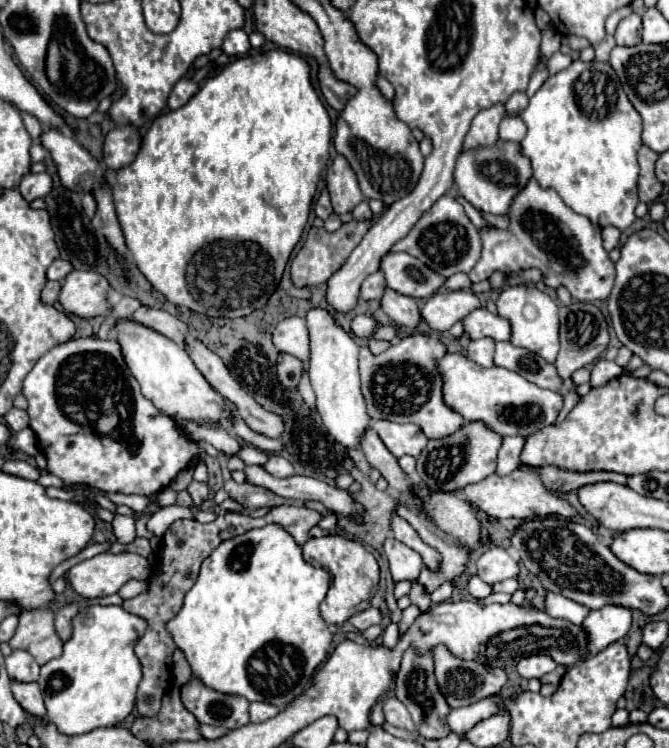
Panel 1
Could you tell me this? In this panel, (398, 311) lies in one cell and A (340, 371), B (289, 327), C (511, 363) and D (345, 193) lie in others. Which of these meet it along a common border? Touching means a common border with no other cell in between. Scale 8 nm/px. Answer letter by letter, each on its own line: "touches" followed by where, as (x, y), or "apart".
A: apart
B: apart
C: apart
D: apart

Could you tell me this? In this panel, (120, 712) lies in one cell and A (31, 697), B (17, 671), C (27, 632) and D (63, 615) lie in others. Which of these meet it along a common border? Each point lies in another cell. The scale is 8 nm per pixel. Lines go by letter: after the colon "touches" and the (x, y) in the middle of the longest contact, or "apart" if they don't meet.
A: touches (42, 698)
B: touches (38, 675)
C: touches (55, 657)
D: touches (71, 622)

